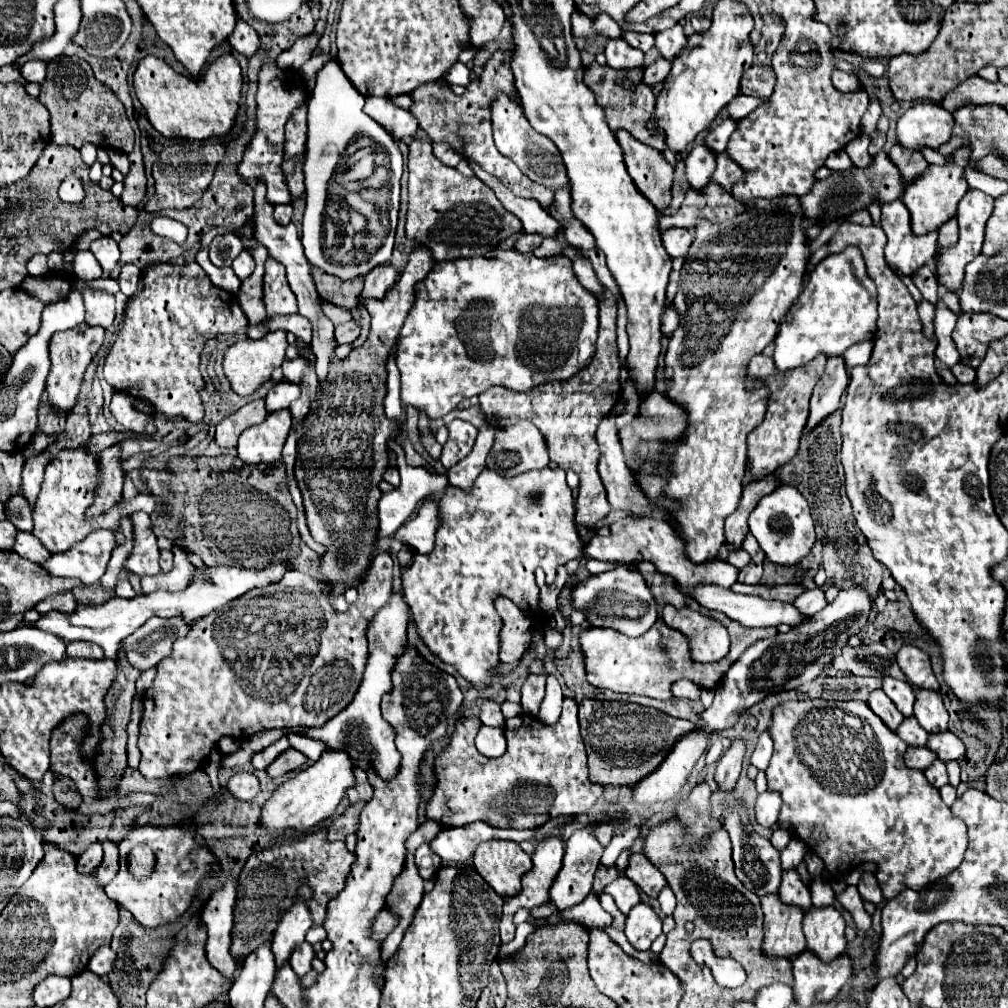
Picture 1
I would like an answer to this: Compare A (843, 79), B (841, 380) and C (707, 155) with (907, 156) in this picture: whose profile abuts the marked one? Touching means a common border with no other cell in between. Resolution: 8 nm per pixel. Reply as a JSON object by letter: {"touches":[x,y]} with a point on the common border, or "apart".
{"A":"apart","B":"apart","C":"apart"}

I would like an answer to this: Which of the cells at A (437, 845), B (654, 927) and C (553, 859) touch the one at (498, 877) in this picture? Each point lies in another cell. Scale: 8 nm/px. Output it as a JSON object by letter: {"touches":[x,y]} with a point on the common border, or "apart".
{"A":{"touches":[476,847]},"B":"apart","C":{"touches":[520,879]}}

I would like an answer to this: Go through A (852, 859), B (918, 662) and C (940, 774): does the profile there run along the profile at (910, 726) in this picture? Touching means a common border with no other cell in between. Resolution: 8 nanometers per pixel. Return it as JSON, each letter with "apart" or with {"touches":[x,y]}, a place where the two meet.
{"A":{"touches":[901,739]},"B":"apart","C":"apart"}

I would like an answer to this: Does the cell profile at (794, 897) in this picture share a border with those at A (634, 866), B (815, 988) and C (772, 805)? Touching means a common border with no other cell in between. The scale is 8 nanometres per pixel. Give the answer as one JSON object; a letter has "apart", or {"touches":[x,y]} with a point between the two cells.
{"A":"apart","B":"apart","C":"apart"}

